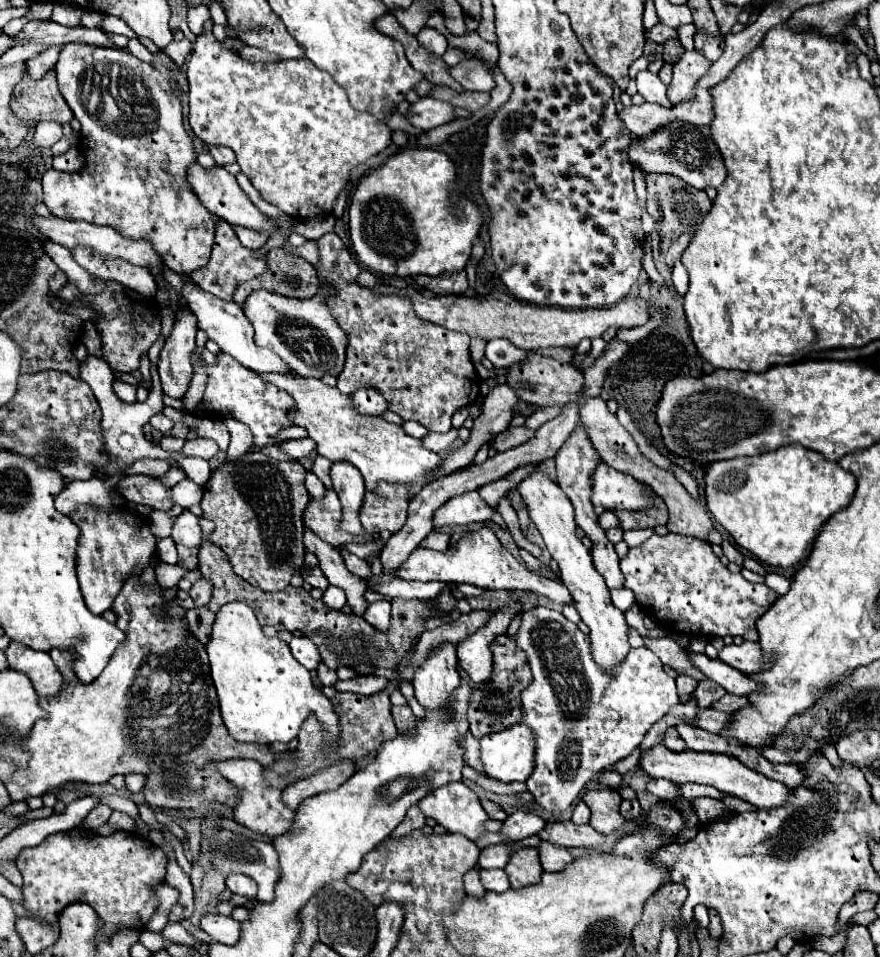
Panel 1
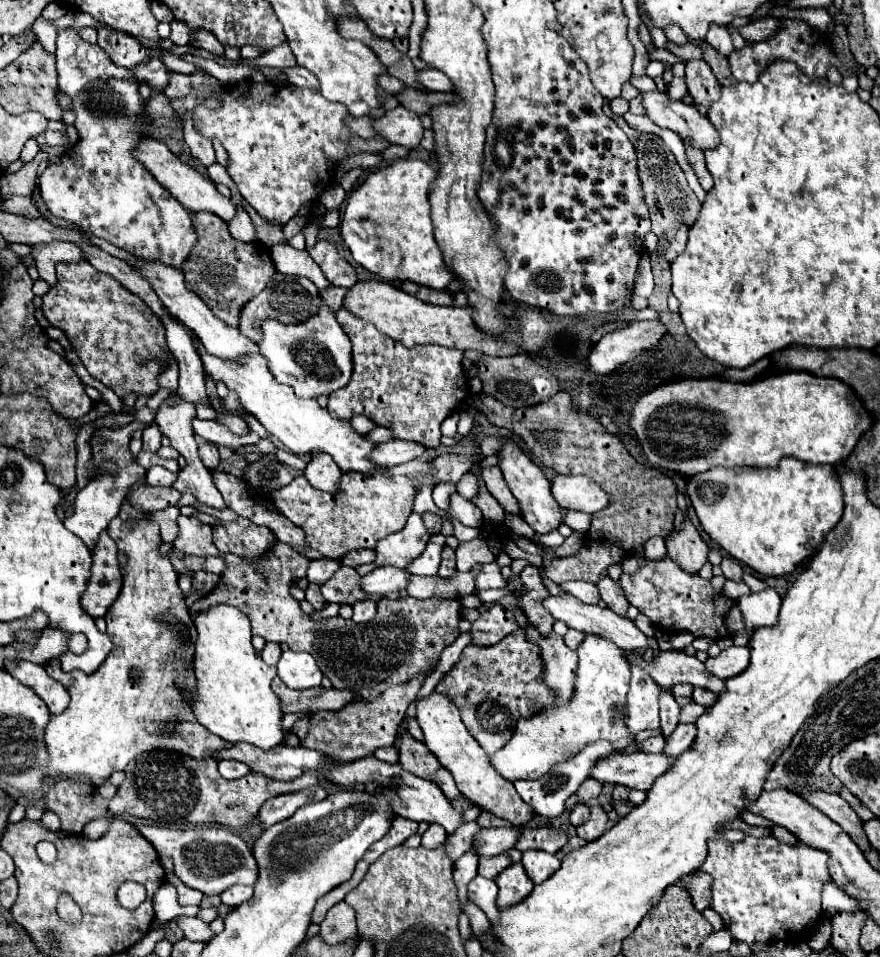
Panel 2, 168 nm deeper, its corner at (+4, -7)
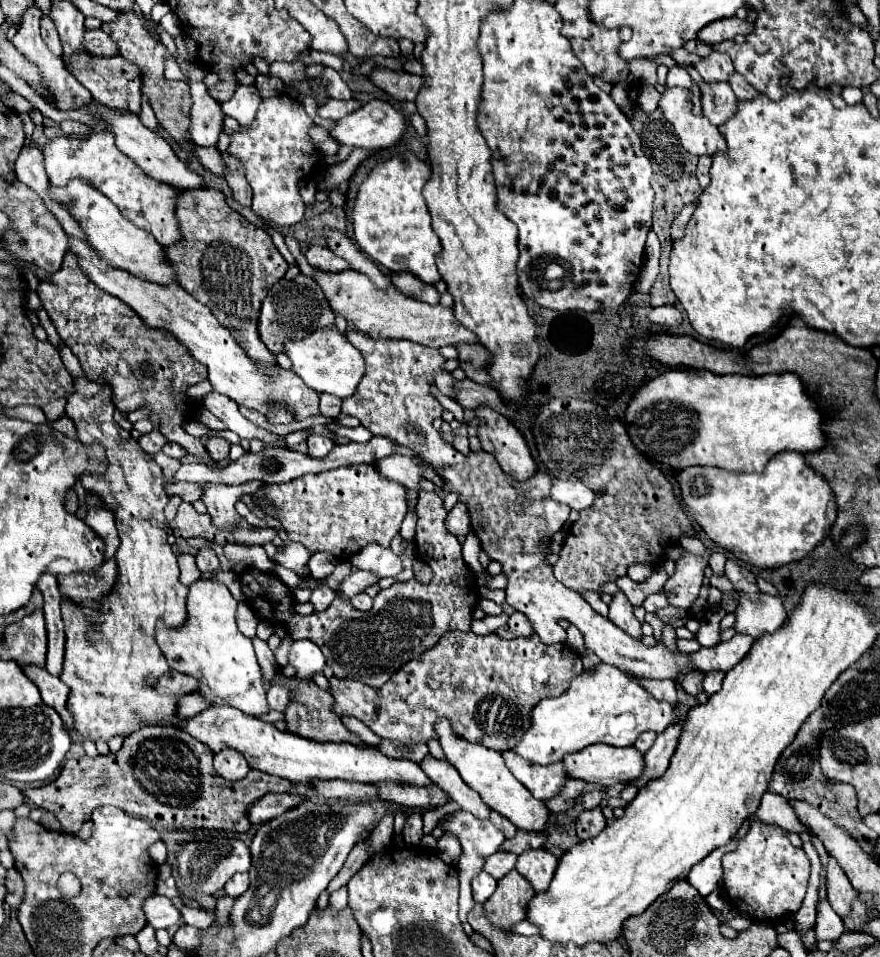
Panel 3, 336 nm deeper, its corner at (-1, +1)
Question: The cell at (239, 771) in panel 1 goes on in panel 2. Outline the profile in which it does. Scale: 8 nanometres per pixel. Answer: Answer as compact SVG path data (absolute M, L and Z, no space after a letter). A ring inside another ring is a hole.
M220 760L218 762L218 770L226 780L234 780L234 778L242 778L250 772L250 768L238 760Z

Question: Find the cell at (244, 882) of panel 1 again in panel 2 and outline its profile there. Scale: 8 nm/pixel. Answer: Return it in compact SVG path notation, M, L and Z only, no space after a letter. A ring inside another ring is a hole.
M232 886L228 890L224 890L220 894L222 898L222 904L228 904L228 906L240 906L242 902L248 902L252 898L254 890L248 888L248 886Z

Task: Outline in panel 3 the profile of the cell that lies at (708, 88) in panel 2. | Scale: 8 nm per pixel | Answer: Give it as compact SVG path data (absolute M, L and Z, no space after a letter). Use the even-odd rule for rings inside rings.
M727 82L725 84L705 84L701 104L703 104L703 114L715 126L725 124L733 116L733 112L737 112L737 96L733 94Z

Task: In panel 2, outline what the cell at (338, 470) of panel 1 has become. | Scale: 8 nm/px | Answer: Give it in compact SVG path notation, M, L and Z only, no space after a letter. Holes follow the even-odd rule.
M314 456L312 462L306 466L304 476L308 478L308 482L324 492L330 494L340 494L340 478L344 472L340 472L340 468L336 468L336 462L332 460L332 456Z

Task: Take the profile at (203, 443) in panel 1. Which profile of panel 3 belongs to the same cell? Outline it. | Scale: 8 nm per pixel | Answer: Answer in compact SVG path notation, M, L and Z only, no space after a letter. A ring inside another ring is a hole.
M211 436L209 442L207 442L207 452L217 462L221 462L229 456L229 448L231 448L231 444L225 438L219 438L219 436Z

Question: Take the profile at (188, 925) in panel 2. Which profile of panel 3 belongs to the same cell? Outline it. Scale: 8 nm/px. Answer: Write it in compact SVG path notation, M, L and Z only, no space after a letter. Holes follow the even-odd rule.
M159 894L150 896L144 901L143 911L147 922L151 924L155 930L167 929L169 926L177 924L179 918L181 918L179 910L171 904L171 900L165 898L165 896L159 896Z

